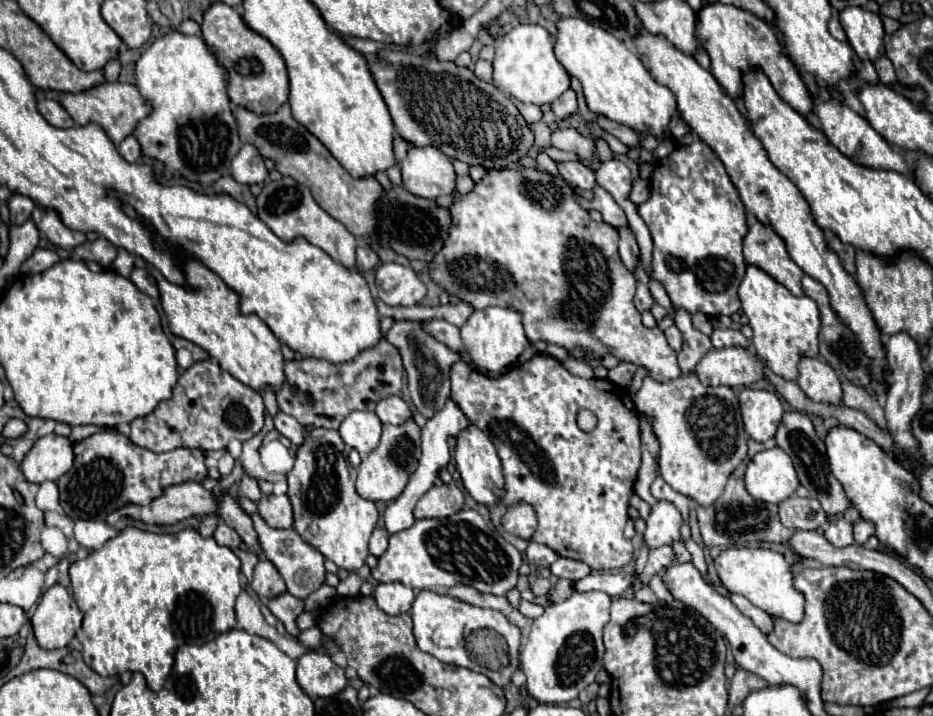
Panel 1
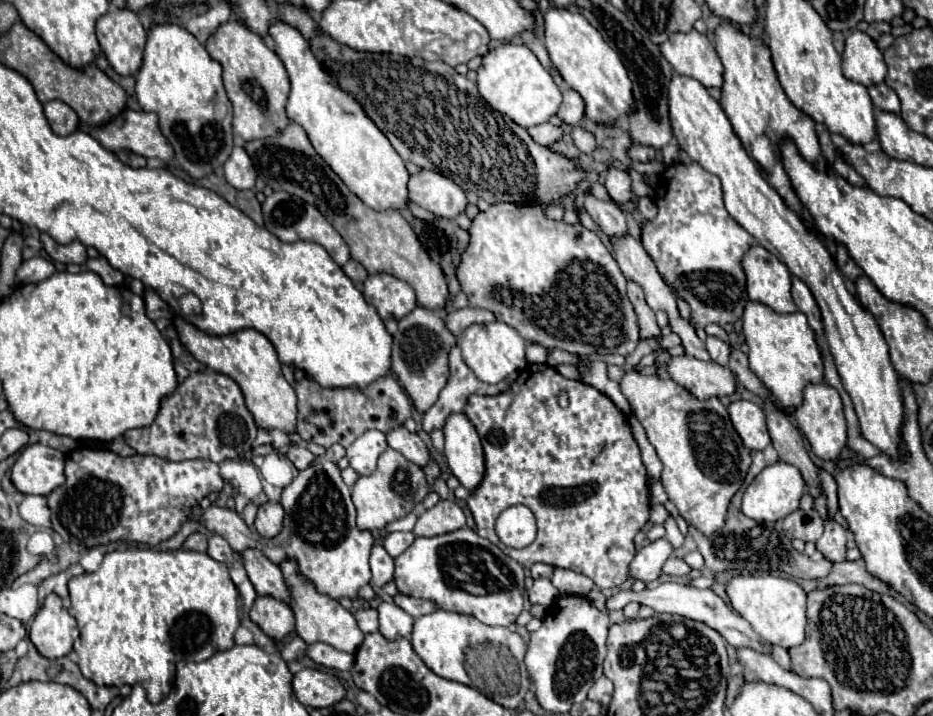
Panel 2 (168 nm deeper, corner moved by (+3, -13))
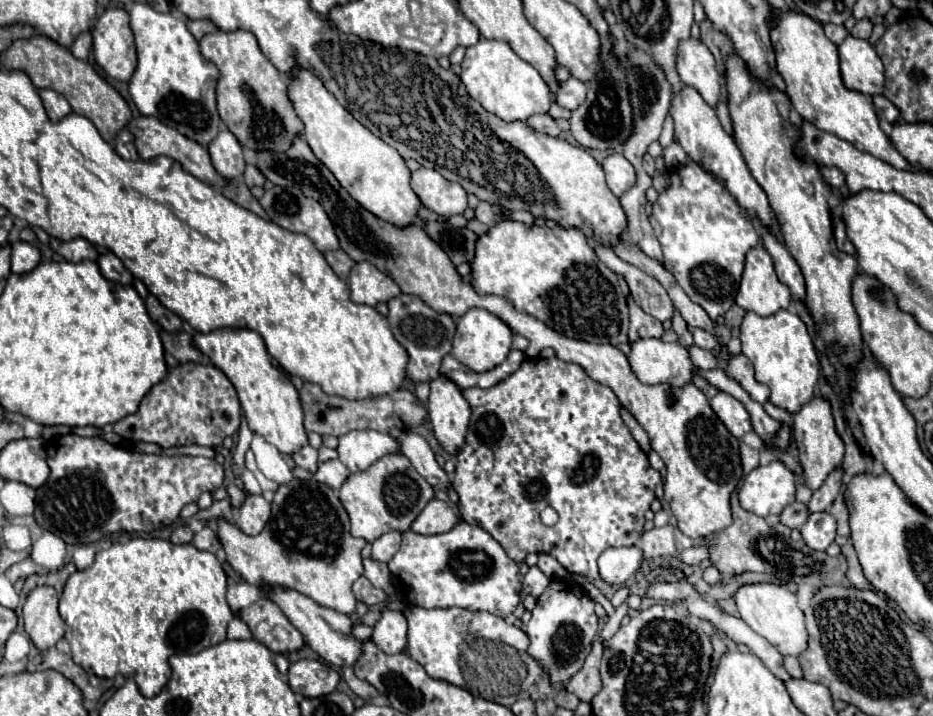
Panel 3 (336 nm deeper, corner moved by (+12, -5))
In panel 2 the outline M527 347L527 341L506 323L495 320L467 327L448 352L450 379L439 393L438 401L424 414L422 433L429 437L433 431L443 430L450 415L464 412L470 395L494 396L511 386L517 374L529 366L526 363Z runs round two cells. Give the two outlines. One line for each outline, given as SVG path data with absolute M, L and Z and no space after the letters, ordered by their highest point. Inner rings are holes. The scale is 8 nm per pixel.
M497 320L491 323L470 325L457 338L457 345L461 350L463 361L470 367L474 375L484 383L500 383L510 374L520 373L526 366L529 366L526 363L527 341L513 327Z
M455 344L448 352L450 379L439 393L434 406L424 414L422 433L429 437L433 431L443 430L450 415L464 412L468 397L472 394L494 396L506 390L517 378L517 372L505 377L496 384L484 383L474 375L461 356L459 345Z

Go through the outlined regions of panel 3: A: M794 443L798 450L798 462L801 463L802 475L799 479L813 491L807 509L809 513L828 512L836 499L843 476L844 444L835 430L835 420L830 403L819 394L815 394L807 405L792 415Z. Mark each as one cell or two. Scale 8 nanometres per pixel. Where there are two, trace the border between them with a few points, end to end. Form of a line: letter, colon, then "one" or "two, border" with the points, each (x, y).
A: two, border (841, 468), (836, 468), (824, 480), (823, 484), (813, 492)

